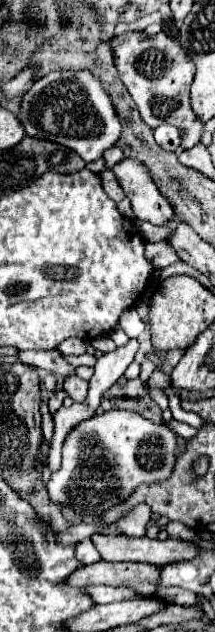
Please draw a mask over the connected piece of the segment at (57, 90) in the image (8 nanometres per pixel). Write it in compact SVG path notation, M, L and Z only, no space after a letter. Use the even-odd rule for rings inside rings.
M60 70L36 80L22 96L18 120L26 136L66 146L80 154L84 162L102 158L104 150L112 148L122 136L122 124L114 102L90 70Z

